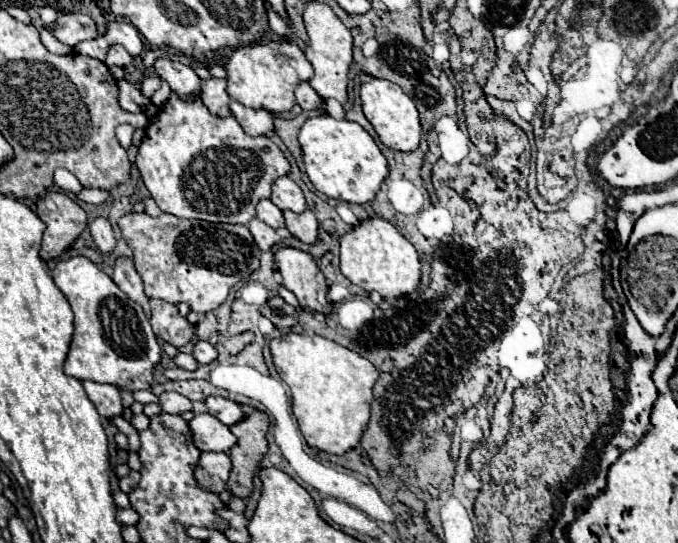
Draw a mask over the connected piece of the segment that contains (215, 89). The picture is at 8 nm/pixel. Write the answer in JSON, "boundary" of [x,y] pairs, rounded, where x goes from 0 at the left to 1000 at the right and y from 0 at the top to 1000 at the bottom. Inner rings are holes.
{"boundary":[[[296,145],[296,182],[302,197],[323,215],[335,215],[338,204],[338,175],[335,175],[335,149],[332,145]]]}

